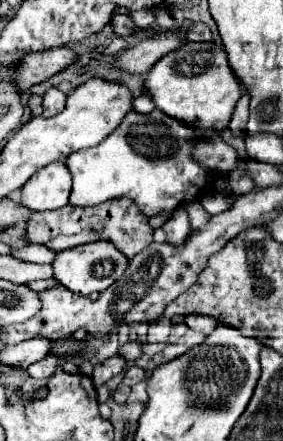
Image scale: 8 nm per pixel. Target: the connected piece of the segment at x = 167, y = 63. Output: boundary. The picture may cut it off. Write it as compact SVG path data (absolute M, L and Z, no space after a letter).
M184 43L180 49L166 53L148 71L142 87L148 91L156 109L188 125L192 123L206 137L228 127L236 101L242 95L240 83L228 67L226 51L214 43Z

